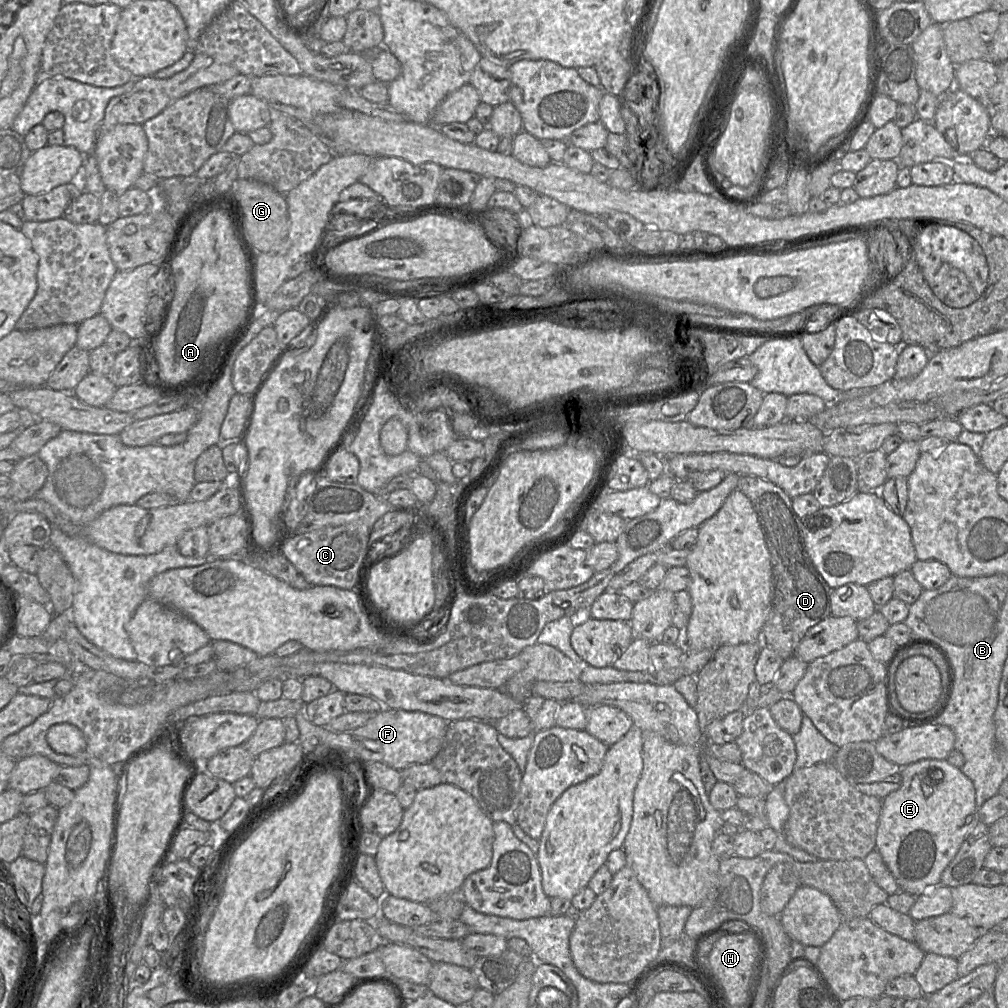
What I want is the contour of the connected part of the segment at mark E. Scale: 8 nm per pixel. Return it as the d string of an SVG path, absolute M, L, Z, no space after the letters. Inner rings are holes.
M925 759L907 770L901 770L901 776L900 788L882 799L876 850L900 890L920 896L925 891L942 885L942 872L979 822L975 788L960 768L945 759ZM933 769L943 771L941 781L932 780L930 772Z

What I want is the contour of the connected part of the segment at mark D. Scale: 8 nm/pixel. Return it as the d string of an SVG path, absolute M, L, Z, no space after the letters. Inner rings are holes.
M740 475L737 489L751 501L771 557L773 597L768 617L762 628L762 642L764 646L772 648L785 660L794 655L796 647L808 629L831 615L830 596L832 588L818 572L807 552L804 524L792 507L792 498L776 484L757 476Z

